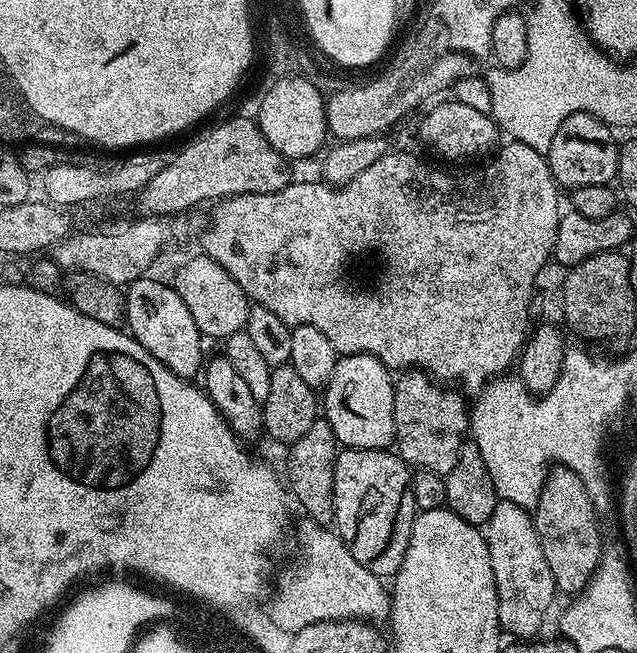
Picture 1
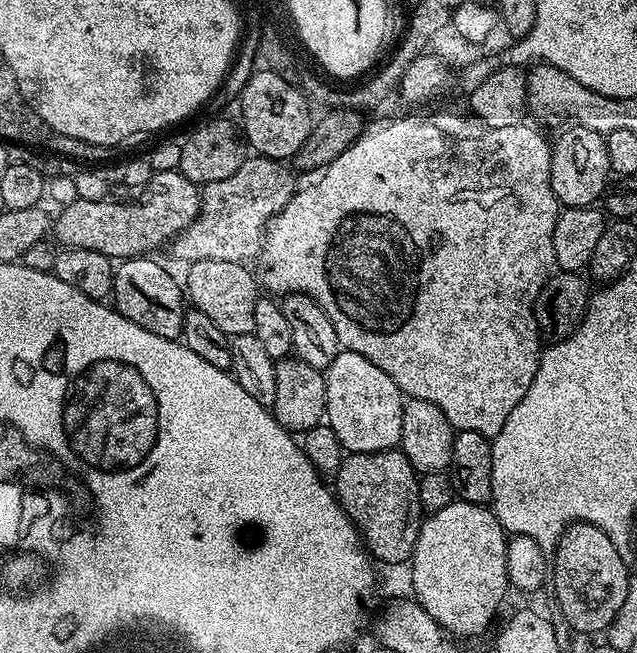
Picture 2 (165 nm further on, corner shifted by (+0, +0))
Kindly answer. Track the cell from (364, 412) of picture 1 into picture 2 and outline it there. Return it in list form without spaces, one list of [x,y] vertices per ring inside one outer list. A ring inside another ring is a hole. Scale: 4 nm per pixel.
[[[341,350],[324,372],[324,385],[326,423],[334,430],[345,453],[387,452],[399,445],[405,397],[390,374],[378,370],[362,354]]]

